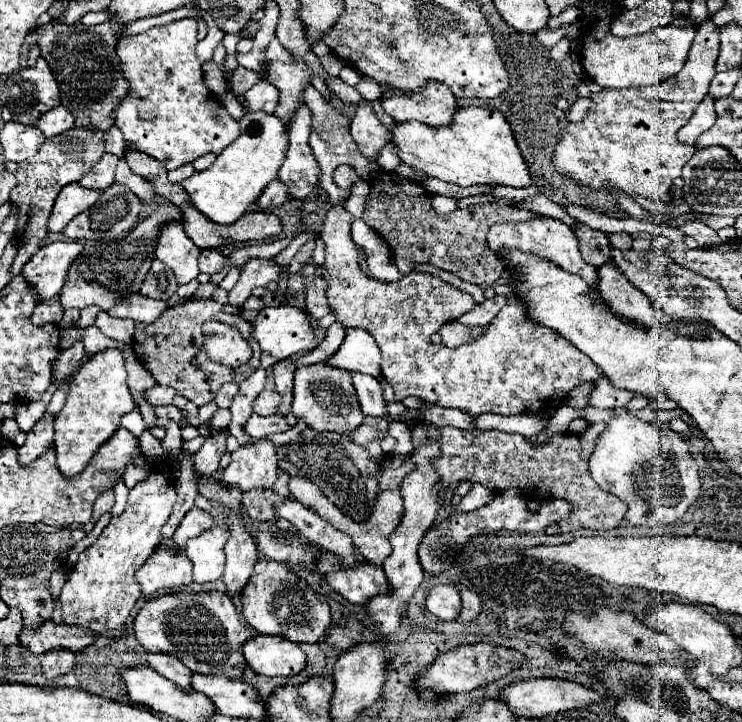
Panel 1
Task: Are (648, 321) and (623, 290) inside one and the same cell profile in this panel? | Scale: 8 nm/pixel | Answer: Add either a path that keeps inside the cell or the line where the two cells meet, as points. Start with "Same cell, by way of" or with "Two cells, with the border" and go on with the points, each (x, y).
Same cell, by way of (635, 300)

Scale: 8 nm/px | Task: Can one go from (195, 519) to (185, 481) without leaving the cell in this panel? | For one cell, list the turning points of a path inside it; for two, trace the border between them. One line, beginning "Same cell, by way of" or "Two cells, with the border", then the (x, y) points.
Two cells, with the border (172, 539), (183, 517), (194, 507)

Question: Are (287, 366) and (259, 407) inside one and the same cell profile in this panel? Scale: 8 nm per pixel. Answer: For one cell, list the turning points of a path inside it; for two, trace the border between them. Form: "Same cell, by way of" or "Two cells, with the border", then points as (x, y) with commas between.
Two cells, with the border (275, 390), (277, 393), (279, 393), (279, 395), (281, 395), (281, 404), (278, 406), (277, 414)

